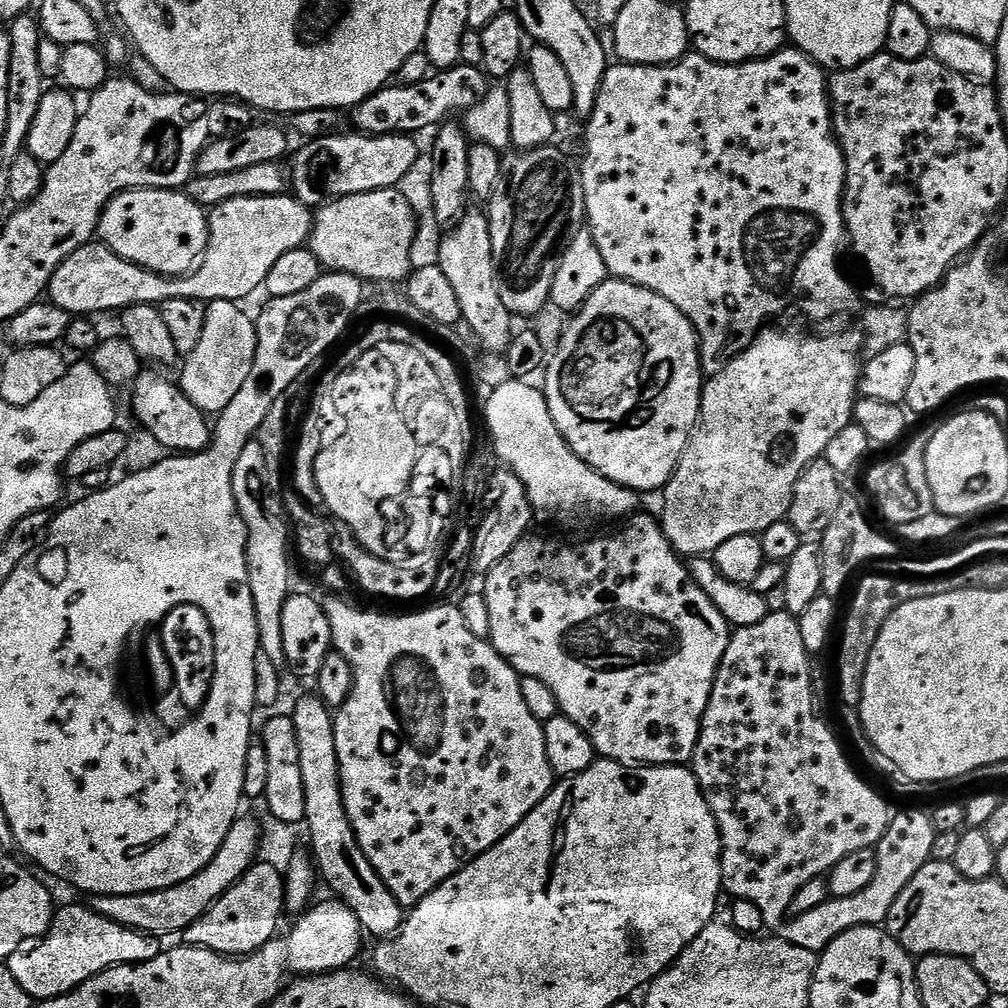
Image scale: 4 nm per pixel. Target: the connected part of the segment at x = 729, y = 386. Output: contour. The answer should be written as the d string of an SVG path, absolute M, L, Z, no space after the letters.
M768 326L757 332L749 348L739 352L721 372L715 373L705 383L704 393L700 396L700 419L696 430L692 433L692 438L688 441L674 474L662 489L664 495L662 527L666 538L672 543L672 549L681 557L707 557L714 554L718 546L722 546L722 542L727 542L729 538L738 538L738 534L747 536L762 534L770 526L774 526L774 522L785 519L790 510L792 488L798 482L798 478L815 460L823 457L826 446L830 446L830 441L834 439L834 434L838 434L838 430L842 430L847 424L853 423L862 371L861 333L836 332L833 336L807 336L804 332L783 332L780 328L772 327Z

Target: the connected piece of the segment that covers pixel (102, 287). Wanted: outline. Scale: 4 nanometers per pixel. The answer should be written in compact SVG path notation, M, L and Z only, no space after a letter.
M295 195L283 196L251 196L250 198L234 198L230 202L222 202L215 210L207 213L208 218L208 248L202 259L191 272L182 276L162 276L151 272L148 268L138 266L129 260L123 260L114 254L105 244L89 242L83 244L58 270L54 270L52 280L48 283L47 295L51 303L57 304L62 310L72 313L76 318L92 318L95 312L119 313L130 306L143 304L159 305L170 302L174 298L200 300L206 306L213 300L235 300L244 302L247 296L252 296L263 289L266 274L270 274L274 262L282 258L282 254L290 254L290 250L305 247L312 234L313 213L309 205L297 200Z

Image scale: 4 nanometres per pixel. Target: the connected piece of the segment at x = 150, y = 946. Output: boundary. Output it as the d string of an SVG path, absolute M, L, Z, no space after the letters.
M72 904L61 912L59 909L52 917L47 934L31 947L25 946L8 957L6 963L10 974L14 974L18 986L22 986L33 1001L65 996L108 968L117 968L119 964L145 964L160 955L162 945L155 935L122 926L88 908Z

